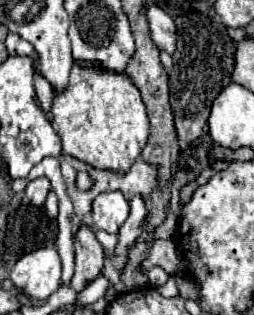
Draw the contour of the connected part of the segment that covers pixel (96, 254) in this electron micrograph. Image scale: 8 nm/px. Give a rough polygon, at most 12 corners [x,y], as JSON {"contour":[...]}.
{"contour":[[80,224],[74,232],[76,292],[98,278],[104,258],[94,230]]}

